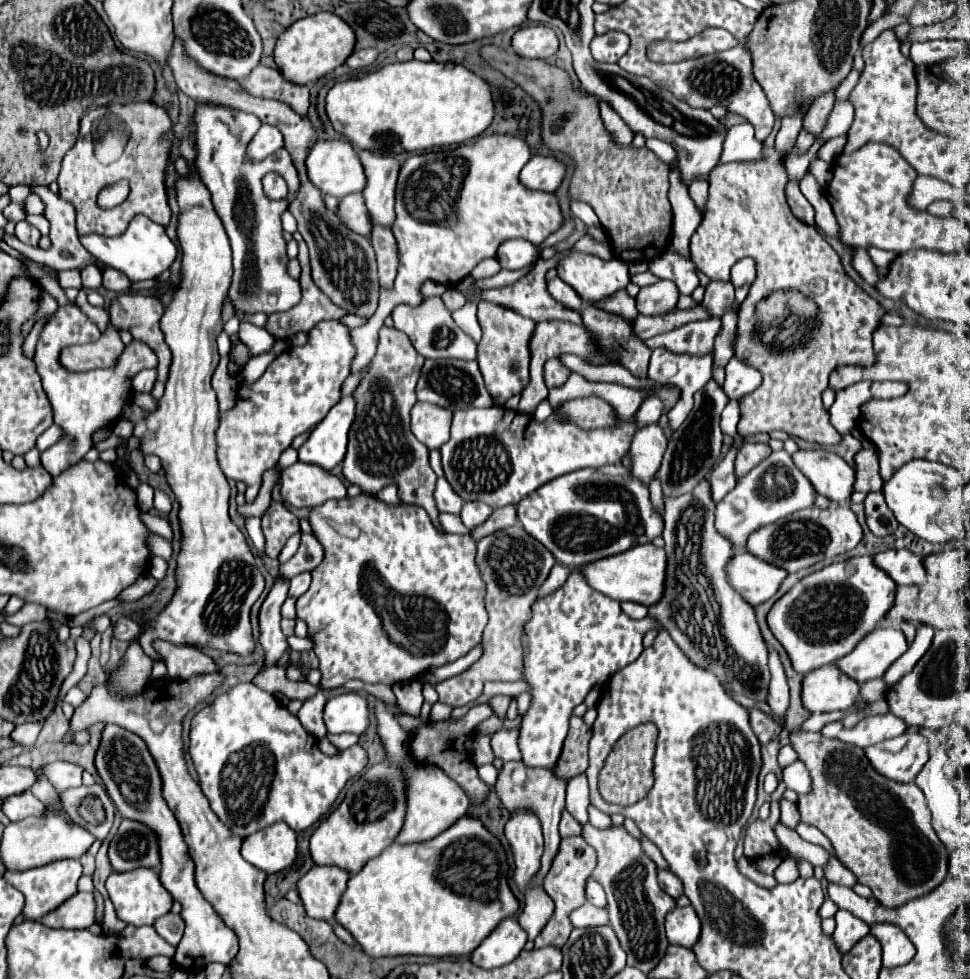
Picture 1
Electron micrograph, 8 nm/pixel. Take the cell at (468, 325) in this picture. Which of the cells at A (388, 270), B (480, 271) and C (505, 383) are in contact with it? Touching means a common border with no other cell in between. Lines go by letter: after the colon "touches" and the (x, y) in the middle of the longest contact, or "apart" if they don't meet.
A: apart
B: apart
C: touches (478, 323)

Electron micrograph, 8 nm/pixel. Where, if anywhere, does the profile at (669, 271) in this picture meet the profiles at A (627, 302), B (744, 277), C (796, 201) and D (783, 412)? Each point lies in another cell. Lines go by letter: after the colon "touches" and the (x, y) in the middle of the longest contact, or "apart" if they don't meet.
A: apart
B: apart
C: apart
D: touches (693, 262)

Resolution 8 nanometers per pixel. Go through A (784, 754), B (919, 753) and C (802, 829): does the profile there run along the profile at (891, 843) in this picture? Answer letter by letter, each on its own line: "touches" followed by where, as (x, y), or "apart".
A: touches (795, 751)
B: touches (875, 769)
C: touches (820, 831)

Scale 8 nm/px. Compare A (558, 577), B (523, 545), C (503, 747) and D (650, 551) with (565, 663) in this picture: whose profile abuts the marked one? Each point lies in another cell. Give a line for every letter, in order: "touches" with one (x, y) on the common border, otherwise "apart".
A: touches (557, 587)
B: touches (522, 636)
C: touches (517, 744)
D: touches (598, 590)

